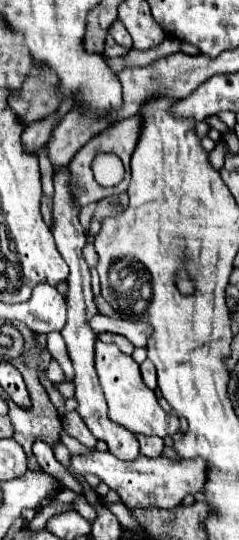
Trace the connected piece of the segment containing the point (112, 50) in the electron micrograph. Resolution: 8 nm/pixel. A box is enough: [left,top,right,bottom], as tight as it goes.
[105,35,129,57]

